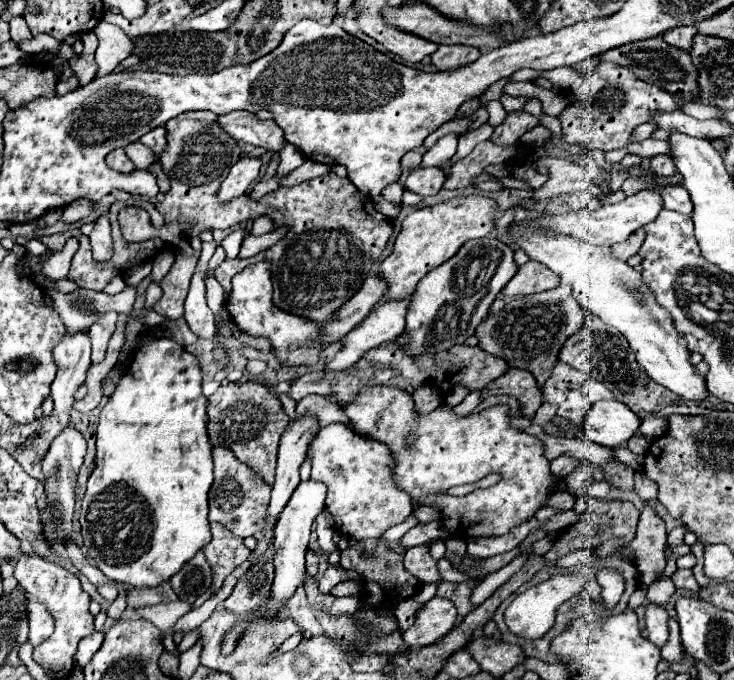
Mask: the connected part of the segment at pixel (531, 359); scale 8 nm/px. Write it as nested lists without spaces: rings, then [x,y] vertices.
[[[558,286],[540,294],[512,298],[498,314],[492,314],[480,322],[480,328],[476,328],[476,338],[484,352],[504,358],[512,368],[532,372],[536,382],[544,386],[558,360],[560,348],[580,330],[582,324],[584,310],[572,298],[572,288]]]

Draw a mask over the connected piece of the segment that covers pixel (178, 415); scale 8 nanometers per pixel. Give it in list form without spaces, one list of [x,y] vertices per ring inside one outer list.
[[[152,340],[140,346],[128,372],[102,408],[96,430],[94,470],[82,502],[80,526],[84,548],[106,578],[132,588],[156,588],[168,582],[204,544],[212,540],[208,490],[214,482],[212,446],[206,434],[206,406],[196,358],[174,340]]]

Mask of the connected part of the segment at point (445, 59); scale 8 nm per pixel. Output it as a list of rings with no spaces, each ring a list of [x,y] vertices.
[[[438,46],[438,52],[432,54],[432,64],[438,72],[446,72],[446,70],[456,70],[462,68],[466,64],[472,64],[474,60],[478,60],[480,50],[472,48],[472,46]]]

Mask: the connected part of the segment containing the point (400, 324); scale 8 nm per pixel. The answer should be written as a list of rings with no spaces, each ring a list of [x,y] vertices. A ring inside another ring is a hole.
[[[406,302],[376,306],[360,326],[344,336],[344,348],[326,366],[326,370],[348,370],[360,358],[360,350],[366,352],[400,336],[404,332],[404,312]]]

